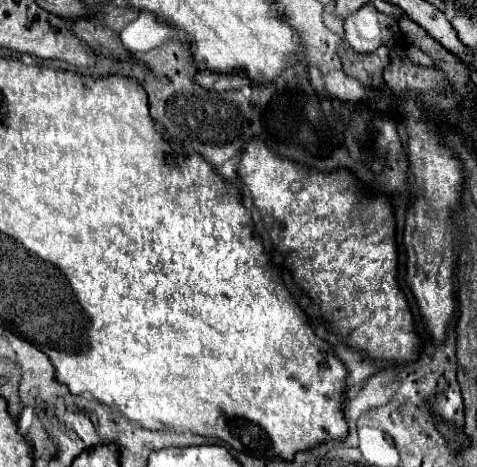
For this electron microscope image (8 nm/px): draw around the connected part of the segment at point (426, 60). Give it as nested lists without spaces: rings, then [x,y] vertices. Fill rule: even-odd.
[[[410,46],[410,48],[408,48],[408,58],[420,66],[434,66],[434,58],[428,56],[426,52],[422,51],[420,48],[416,48],[416,46]]]

